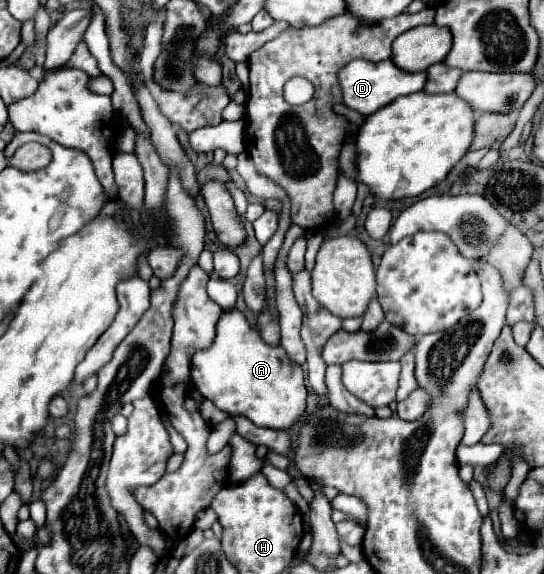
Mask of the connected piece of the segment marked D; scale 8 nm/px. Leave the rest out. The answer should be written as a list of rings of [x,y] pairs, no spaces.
[[[352,60],[338,72],[340,88],[342,88],[342,102],[346,108],[360,112],[362,116],[374,114],[382,106],[390,104],[398,96],[408,96],[414,92],[420,92],[426,82],[426,72],[404,72],[396,68],[390,60],[384,62],[368,62],[368,60]]]

